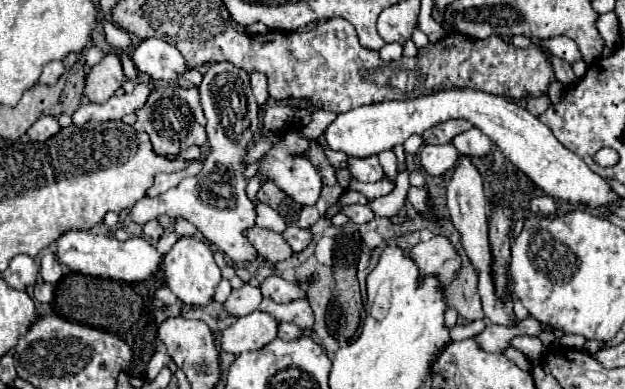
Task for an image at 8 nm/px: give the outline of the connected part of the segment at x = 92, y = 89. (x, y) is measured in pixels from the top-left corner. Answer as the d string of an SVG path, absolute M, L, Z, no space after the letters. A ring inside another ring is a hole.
M108 53L98 65L90 69L84 81L84 97L90 103L106 103L116 89L124 83L124 73L120 65L120 57L116 53Z

